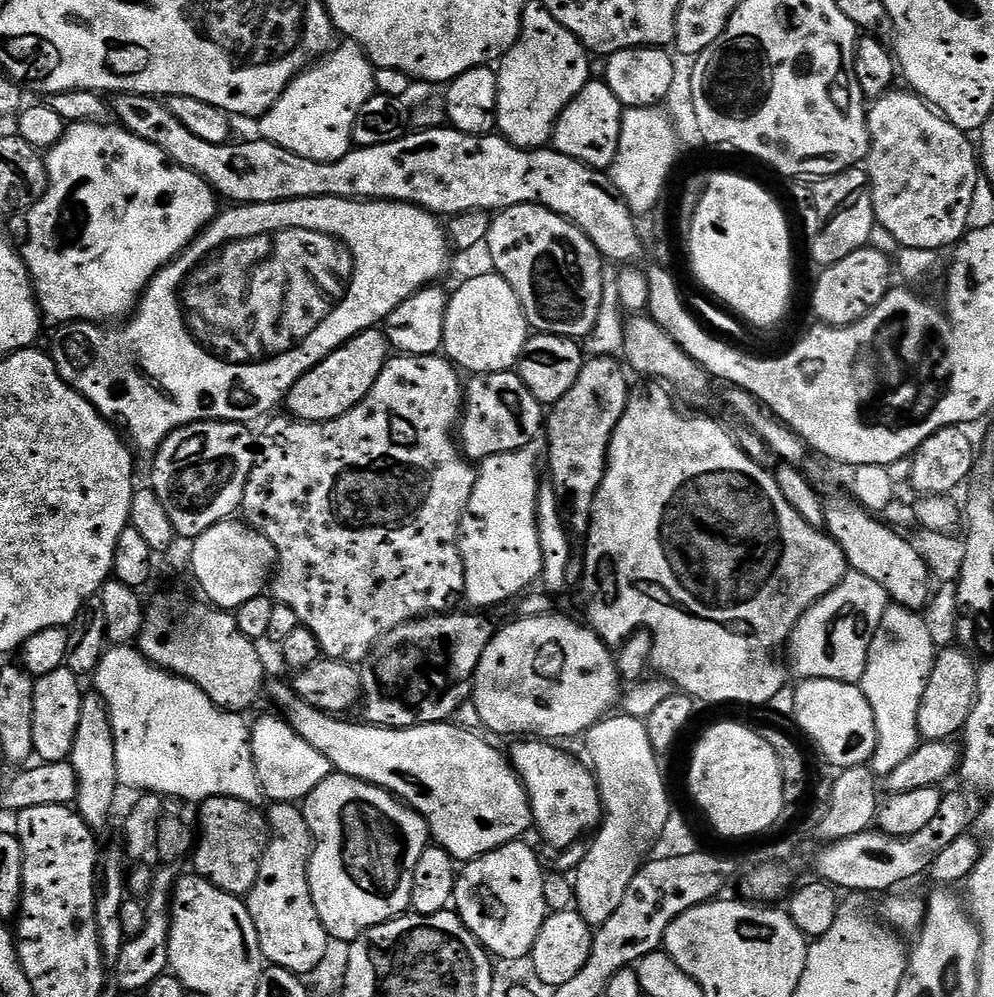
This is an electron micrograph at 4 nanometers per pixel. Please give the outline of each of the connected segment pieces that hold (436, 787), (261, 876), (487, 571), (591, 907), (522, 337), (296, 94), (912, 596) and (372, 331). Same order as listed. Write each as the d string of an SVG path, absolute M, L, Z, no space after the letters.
M271 683L269 694L278 707L287 710L285 717L295 732L305 738L314 750L321 751L339 775L354 777L376 788L386 789L409 808L414 809L427 821L431 839L439 847L446 849L454 860L476 860L496 848L501 848L502 845L519 841L525 837L522 835L528 830L531 831L534 824L532 804L524 784L512 768L511 761L505 753L503 756L500 748L487 745L482 738L458 724L442 721L410 728L388 728L368 722L354 724L310 706L300 699L289 683Z
M272 804L269 809L266 812L270 829L268 845L260 863L258 878L246 897L248 913L250 918L254 918L254 930L258 930L260 953L265 961L304 978L319 967L329 939L328 932L322 926L322 918L318 918L318 910L314 910L314 898L310 898L308 859L312 856L312 831L308 829L304 813L297 805Z
M526 447L519 448L517 452L485 456L476 473L476 485L470 494L470 502L466 502L466 510L462 514L458 541L464 567L463 599L469 600L473 604L471 606L473 609L486 610L482 608L492 608L495 604L504 604L507 600L515 601L523 597L532 588L531 584L541 579L544 571L536 521L542 476L532 451L531 447Z
M612 714L588 729L584 739L589 756L587 759L599 786L604 814L601 816L601 825L593 837L595 840L589 843L587 854L574 872L572 881L575 886L576 910L589 927L597 928L604 925L622 904L630 882L644 863L645 856L653 847L655 840L660 837L674 806L670 804L670 796L659 762L661 759L650 743L648 725L645 721L633 716Z
M488 270L485 276L472 276L448 297L443 355L468 374L511 372L520 363L530 329L518 294L506 278Z
M350 39L340 43L328 55L319 57L299 76L295 76L278 102L274 102L274 106L259 117L259 139L269 140L274 146L282 146L282 150L290 150L290 154L323 164L341 160L352 151L354 118L358 118L358 110L366 106L369 98L377 95L377 69L364 55L361 44Z
M852 498L829 499L824 513L824 525L828 535L843 550L849 569L866 574L866 578L874 578L874 582L886 590L892 604L900 604L911 612L920 612L928 607L934 593L934 577L912 540L899 536L901 533L895 527L877 518Z
M379 327L367 328L340 348L335 348L323 362L300 378L288 391L286 408L292 411L289 413L295 419L305 420L307 424L321 424L338 418L358 406L358 402L370 394L374 382L378 382L378 374L382 374L384 363L389 359L388 337Z

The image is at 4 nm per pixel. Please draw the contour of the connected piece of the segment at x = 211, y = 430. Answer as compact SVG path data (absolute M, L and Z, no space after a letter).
M207 420L201 424L185 424L164 441L155 457L157 460L152 468L150 487L158 494L162 506L166 506L170 522L174 522L177 537L198 537L206 530L210 530L210 526L220 524L223 520L231 520L241 511L246 482L256 461L252 430L247 424Z

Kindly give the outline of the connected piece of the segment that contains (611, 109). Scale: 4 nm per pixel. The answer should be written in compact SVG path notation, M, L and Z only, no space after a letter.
M589 79L588 85L569 102L556 119L556 128L552 132L551 147L557 152L566 154L588 168L597 170L611 169L618 154L620 127L625 109L614 98L610 86L603 79Z

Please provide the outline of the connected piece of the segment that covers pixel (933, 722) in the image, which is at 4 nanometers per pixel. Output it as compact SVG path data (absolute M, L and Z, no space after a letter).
M956 646L945 647L937 655L928 685L922 694L922 706L918 706L918 730L921 737L928 742L951 741L959 737L963 733L965 724L968 723L975 702L976 666L971 655Z

